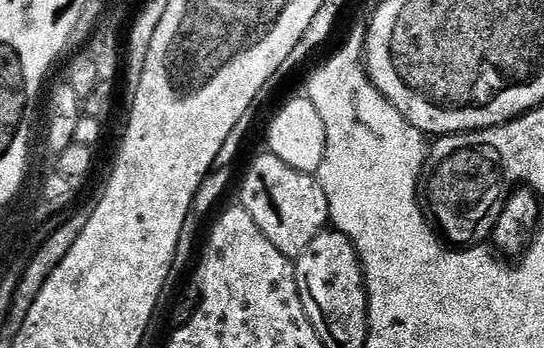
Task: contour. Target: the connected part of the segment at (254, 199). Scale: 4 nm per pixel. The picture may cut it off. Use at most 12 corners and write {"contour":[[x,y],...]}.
{"contour":[[274,152],[250,162],[240,207],[299,257],[330,223],[316,175]]}

